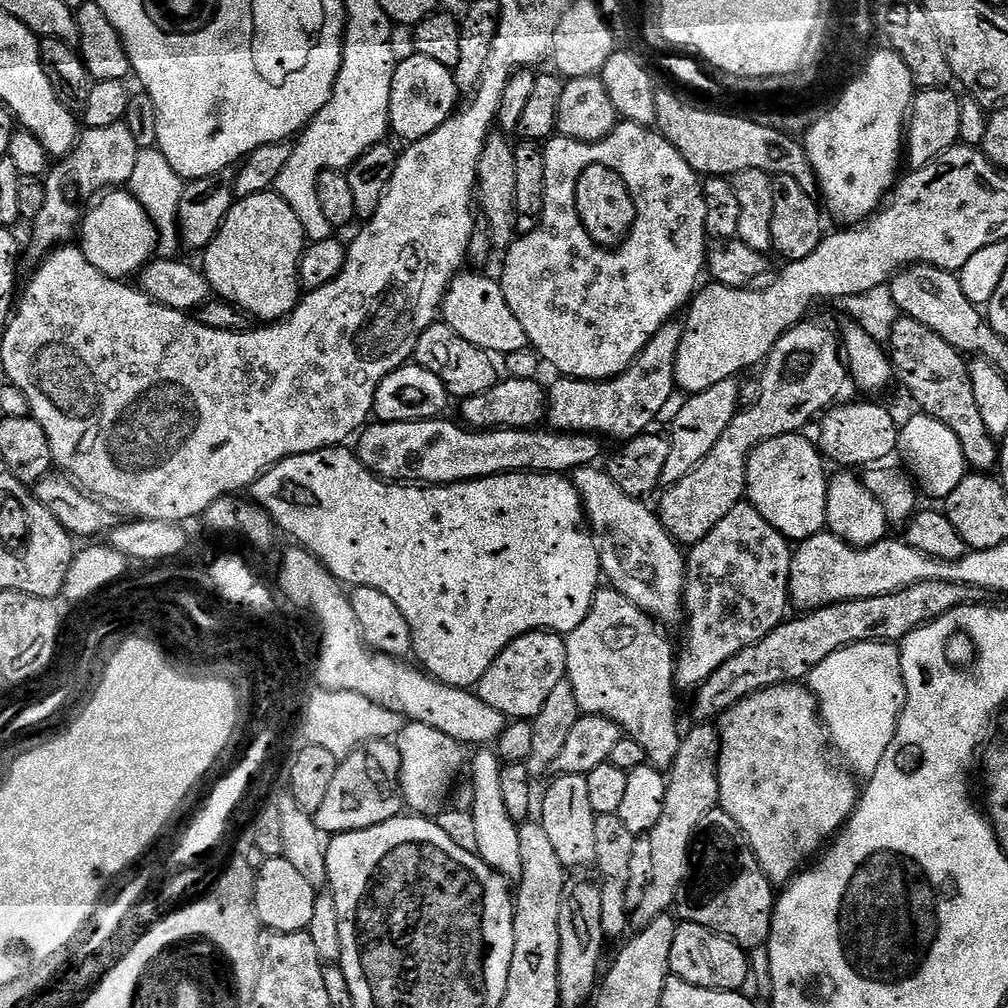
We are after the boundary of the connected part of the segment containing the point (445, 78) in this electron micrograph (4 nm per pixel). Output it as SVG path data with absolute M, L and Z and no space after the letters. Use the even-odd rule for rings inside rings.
M409 54L397 63L390 86L390 125L391 135L401 136L404 142L421 140L438 126L442 126L457 111L456 96L458 89L456 79L452 77L452 69L442 66L442 62L434 62L434 58Z

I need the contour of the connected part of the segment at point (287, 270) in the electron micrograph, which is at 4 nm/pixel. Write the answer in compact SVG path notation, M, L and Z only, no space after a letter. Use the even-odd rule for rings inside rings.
M276 191L254 194L245 200L237 199L226 214L218 234L203 249L202 271L213 293L227 304L235 304L260 322L282 320L294 311L300 302L300 259L306 247L304 227L298 214Z

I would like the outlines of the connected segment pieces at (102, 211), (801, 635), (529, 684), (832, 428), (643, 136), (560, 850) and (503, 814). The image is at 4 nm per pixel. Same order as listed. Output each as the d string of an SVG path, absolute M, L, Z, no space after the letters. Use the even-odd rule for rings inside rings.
M113 190L97 199L94 207L80 222L78 246L86 254L90 266L102 274L117 278L135 277L156 256L157 234L146 210L127 190Z
M918 582L890 594L843 600L841 604L817 608L801 615L804 616L801 620L785 619L769 636L749 648L743 648L695 689L693 696L696 697L692 700L693 721L715 721L738 701L745 700L764 688L807 681L810 673L822 662L826 662L830 654L849 648L852 644L899 642L923 624L943 620L947 612L963 609L963 604L983 605L987 601L984 599L989 599L989 596L985 588L978 586L954 582Z
M547 630L527 632L514 638L514 642L498 654L490 670L486 670L480 680L478 694L482 702L486 702L486 706L494 706L494 710L508 717L509 721L535 720L542 706L546 706L546 698L550 698L554 686L565 683L568 667L564 641L561 633Z
M837 403L823 413L820 424L818 447L829 461L844 470L864 470L869 466L880 466L888 455L897 451L900 443L898 420L880 404Z
M627 122L617 123L613 132L598 142L578 142L556 134L543 145L543 150L546 158L544 213L540 224L533 232L513 240L511 246L503 253L504 269L498 273L498 279L506 294L506 302L510 306L510 310L514 310L514 318L518 318L518 322L522 322L522 330L526 330L529 345L535 348L541 361L547 367L549 364L550 367L557 368L557 373L560 376L573 376L576 380L611 380L613 376L621 376L636 361L640 351L650 342L650 338L654 338L654 334L658 334L658 330L662 330L662 326L675 317L672 315L680 307L683 309L698 291L698 285L701 283L700 272L702 276L706 268L706 249L710 244L710 237L706 230L706 198L704 197L702 177L700 173L692 169L690 162L686 162L686 158L682 158L682 154L678 150L674 150L671 142L660 135L659 131ZM592 168L612 170L622 180L622 186L632 204L632 220L628 224L624 241L620 241L610 248L604 248L593 240L578 214L578 186L580 186L582 176Z
M583 776L555 777L557 780L544 792L544 801L538 804L538 823L550 834L550 843L558 858L562 858L565 869L584 868L595 865L594 822L596 811L590 806L590 793L586 790L586 779Z
M480 750L477 752L480 753L473 760L471 757L470 760L470 768L472 764L472 781L470 781L472 811L470 819L472 819L472 836L476 839L474 851L476 855L484 859L486 866L490 866L494 871L502 873L506 878L518 878L522 874L522 854L518 854L518 834L520 829L510 818L510 814L506 810L506 802L502 798L502 770L504 764L495 751Z

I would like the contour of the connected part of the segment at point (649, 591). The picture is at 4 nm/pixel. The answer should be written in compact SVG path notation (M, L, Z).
M589 466L577 468L574 473L574 483L580 491L580 499L584 502L587 523L590 525L591 535L600 550L600 566L607 583L616 591L621 592L627 600L634 602L647 616L652 617L657 624L683 625L686 620L686 607L684 602L684 587L686 585L686 556L681 545L672 539L671 534L664 529L664 523L659 515L647 508L644 500L635 500L614 478L610 478L607 471L599 467Z

